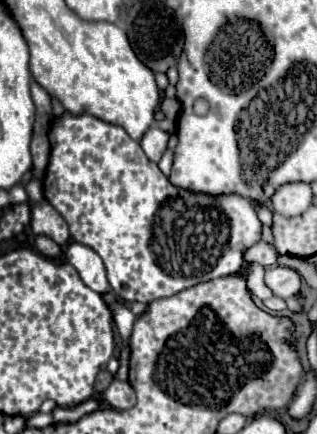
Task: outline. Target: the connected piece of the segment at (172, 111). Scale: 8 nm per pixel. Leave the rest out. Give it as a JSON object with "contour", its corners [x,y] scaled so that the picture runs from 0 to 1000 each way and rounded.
{"contour":[[[517,226],[511,258],[524,263],[530,276],[555,276],[562,263],[568,263],[568,235],[562,230],[536,230],[536,226]]]}

